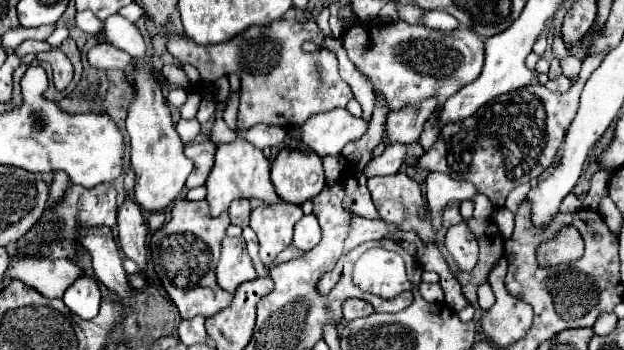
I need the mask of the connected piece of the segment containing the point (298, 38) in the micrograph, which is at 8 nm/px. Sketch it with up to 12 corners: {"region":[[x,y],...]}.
{"region":[[314,21],[218,45],[166,41],[202,81],[240,75],[240,129],[300,125],[354,97]]}

